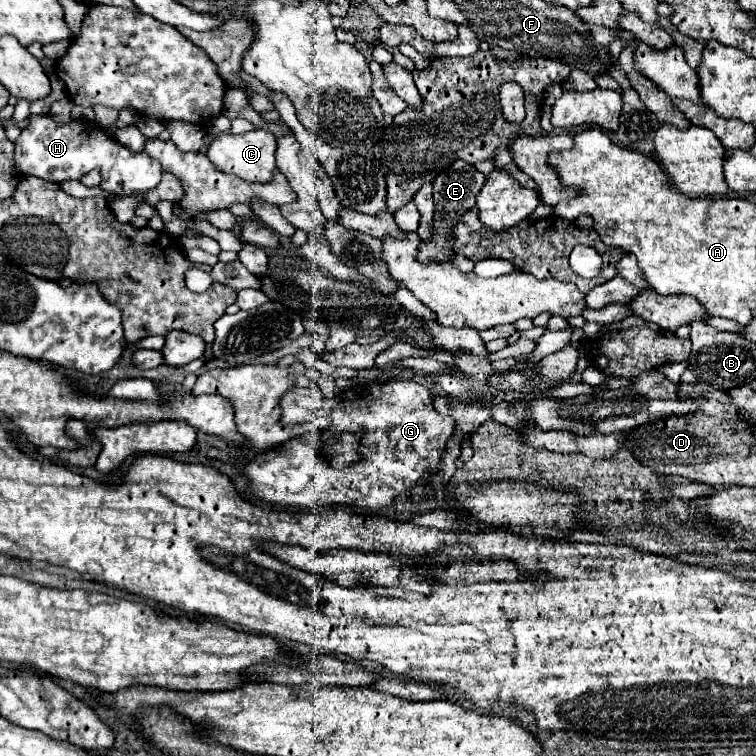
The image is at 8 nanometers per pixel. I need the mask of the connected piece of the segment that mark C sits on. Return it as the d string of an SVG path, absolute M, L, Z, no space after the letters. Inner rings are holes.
M252 130L248 134L220 134L212 140L212 144L208 146L208 160L226 174L238 176L240 180L246 182L270 182L272 180L272 172L276 168L276 160L274 160L274 152L276 152L276 138L266 132L266 130Z

